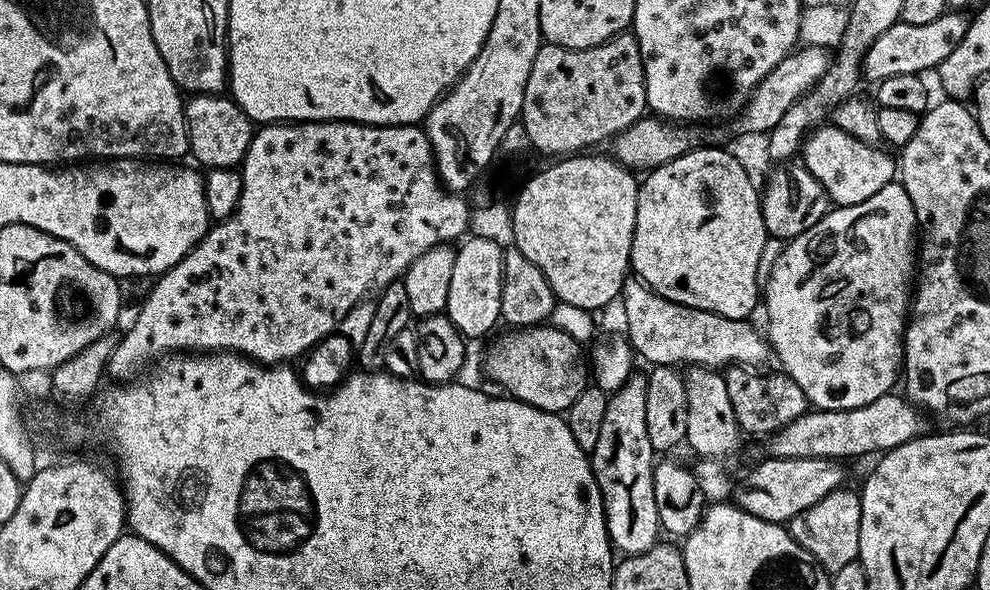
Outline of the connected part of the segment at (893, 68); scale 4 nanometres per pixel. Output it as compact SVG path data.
M949 10L923 26L910 26L903 22L890 26L890 30L879 36L864 55L863 79L879 82L894 78L894 74L928 74L931 68L932 71L939 69L940 63L954 51L954 46L962 42L968 22L969 17L963 11Z

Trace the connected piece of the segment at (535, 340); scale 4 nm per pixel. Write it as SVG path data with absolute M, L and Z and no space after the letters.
M551 326L521 328L509 340L500 340L484 356L484 372L511 399L543 412L567 413L578 394L589 387L590 360L581 341Z

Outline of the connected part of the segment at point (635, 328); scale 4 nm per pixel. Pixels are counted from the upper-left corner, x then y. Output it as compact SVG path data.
M629 278L624 281L624 289L620 291L618 304L624 307L624 328L627 340L632 350L642 361L649 360L649 365L670 364L673 366L695 366L724 370L729 366L760 366L770 360L770 345L765 333L760 332L748 320L726 318L722 314L714 314L706 310L698 310L690 306L682 306L678 302L670 302L662 298L652 288L649 288L639 278Z

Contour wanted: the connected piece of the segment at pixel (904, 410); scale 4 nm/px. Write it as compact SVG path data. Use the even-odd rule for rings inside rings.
M889 394L882 398L874 398L866 406L858 406L854 410L809 410L802 418L790 422L781 432L767 441L771 455L775 458L822 458L823 460L839 460L847 462L851 456L868 456L871 452L883 454L891 448L902 446L914 438L925 435L929 431L925 413L909 402L903 395Z

